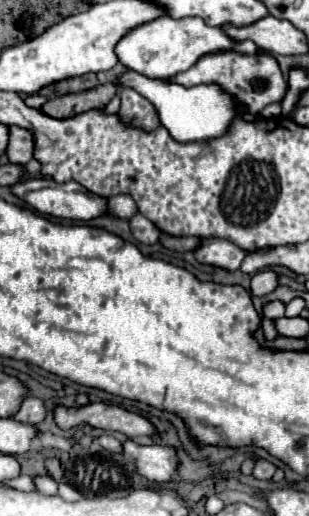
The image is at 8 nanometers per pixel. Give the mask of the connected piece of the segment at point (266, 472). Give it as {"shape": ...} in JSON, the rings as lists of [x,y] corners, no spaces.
{"shape":[[[262,458],[256,462],[256,468],[254,468],[254,476],[256,476],[256,478],[260,478],[260,480],[270,480],[270,478],[274,476],[274,472],[276,472],[276,466],[274,466],[274,464],[270,464],[270,462],[262,460]]]}

